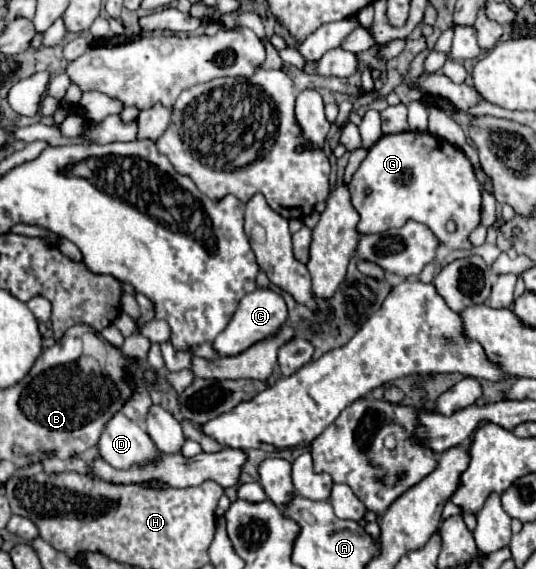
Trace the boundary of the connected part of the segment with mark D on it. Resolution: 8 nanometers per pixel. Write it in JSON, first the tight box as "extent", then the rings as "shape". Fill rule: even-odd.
{"extent":[97,411,159,469],"shape":[[[121,411],[105,425],[97,449],[99,455],[117,469],[129,469],[133,463],[145,463],[159,455],[147,431]]]}

